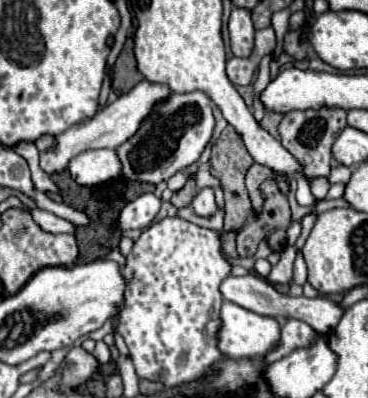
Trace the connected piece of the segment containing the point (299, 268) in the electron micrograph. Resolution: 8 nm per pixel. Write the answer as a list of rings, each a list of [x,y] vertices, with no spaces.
[[[298,252],[296,262],[294,262],[294,278],[292,278],[292,282],[298,284],[298,286],[306,284],[306,264],[304,264],[304,258],[302,258],[300,252]]]

